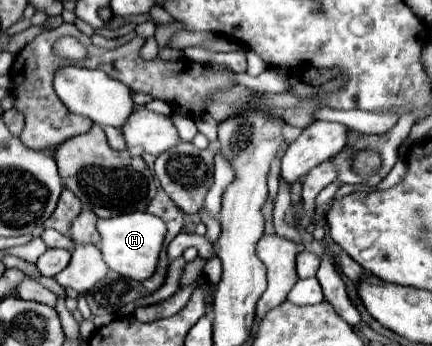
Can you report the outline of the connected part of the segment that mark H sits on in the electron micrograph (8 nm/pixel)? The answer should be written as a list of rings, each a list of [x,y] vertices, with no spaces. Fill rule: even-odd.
[[[141,211],[123,213],[109,219],[97,219],[97,231],[101,235],[99,249],[109,269],[135,281],[143,281],[151,277],[151,273],[157,267],[157,257],[159,257],[163,237],[165,237],[165,223],[159,217],[141,213]]]

